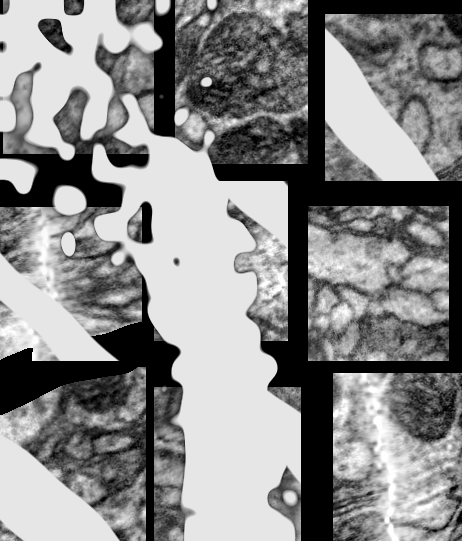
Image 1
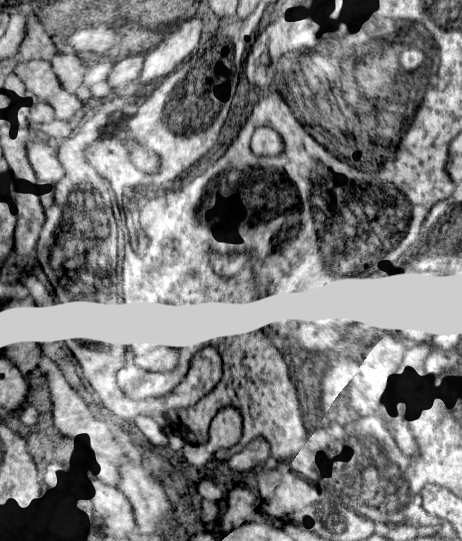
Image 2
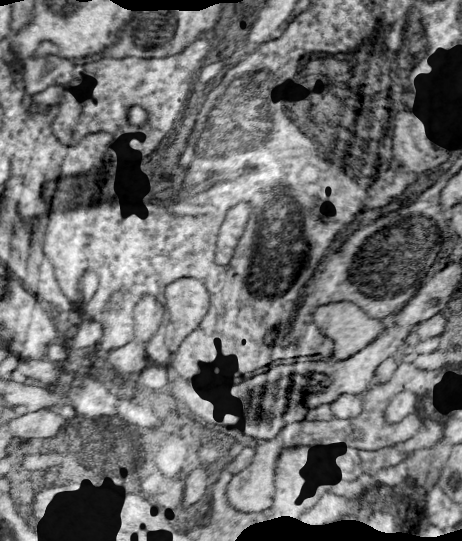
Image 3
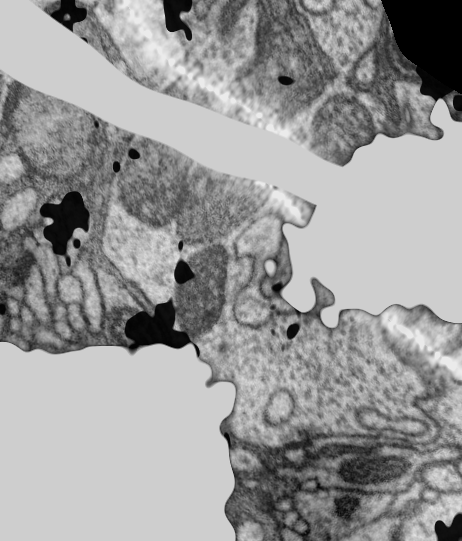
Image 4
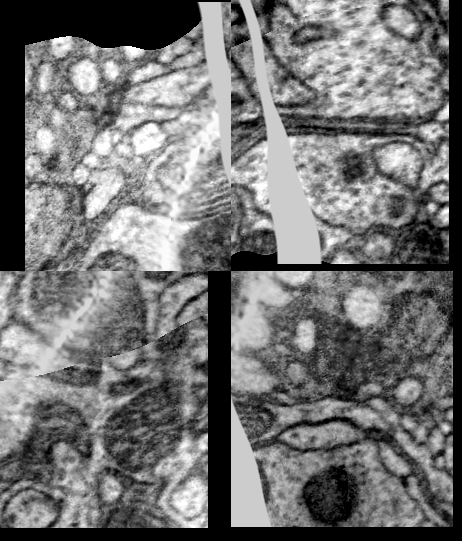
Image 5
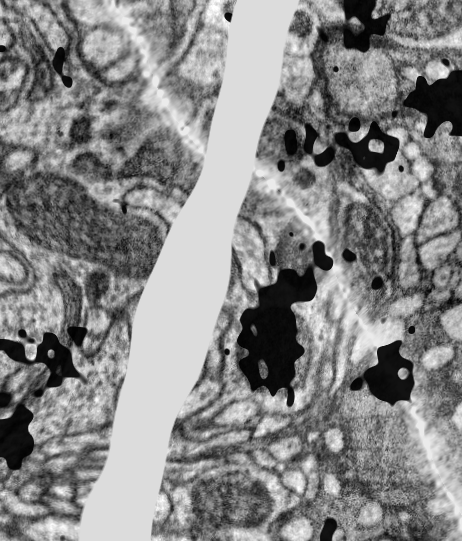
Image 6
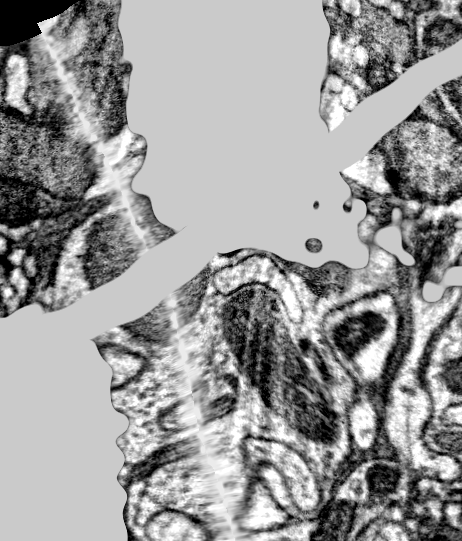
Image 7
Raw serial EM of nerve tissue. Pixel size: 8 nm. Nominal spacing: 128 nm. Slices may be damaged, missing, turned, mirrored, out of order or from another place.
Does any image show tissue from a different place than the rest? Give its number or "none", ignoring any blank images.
none

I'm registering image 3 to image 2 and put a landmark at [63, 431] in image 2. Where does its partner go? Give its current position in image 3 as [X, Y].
[137, 458]

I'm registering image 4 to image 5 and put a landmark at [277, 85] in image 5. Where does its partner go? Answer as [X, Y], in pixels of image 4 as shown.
[327, 299]

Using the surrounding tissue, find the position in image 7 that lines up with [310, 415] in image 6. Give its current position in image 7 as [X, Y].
[62, 225]

